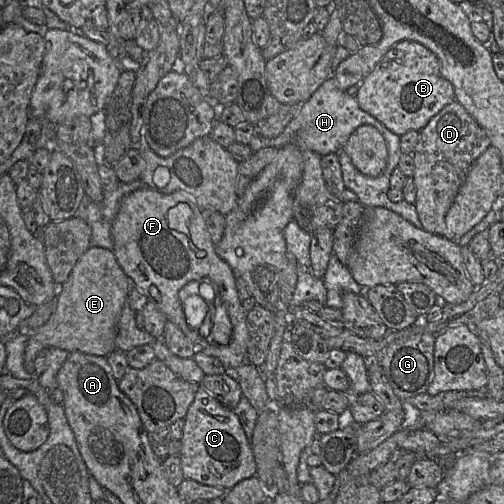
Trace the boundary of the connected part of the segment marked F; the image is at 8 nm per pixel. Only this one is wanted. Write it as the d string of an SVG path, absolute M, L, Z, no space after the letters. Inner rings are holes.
M150 188L135 190L124 197L121 202L118 213L111 227L113 239L113 253L116 260L134 284L147 298L153 303L166 319L177 325L186 337L195 346L195 351L202 352L205 355L219 359L224 367L225 373L235 379L235 370L248 363L248 328L246 321L246 312L243 310L239 295L237 292L236 277L231 267L221 259L213 244L205 221L202 217L202 209L188 193L177 190L170 194L160 193ZM208 279L216 288L213 294L213 302L216 305L216 314L210 315L215 322L227 319L231 326L231 341L226 346L218 344L209 344L208 336L202 337L197 328L189 324L189 318L183 311L179 299L180 289L190 281Z

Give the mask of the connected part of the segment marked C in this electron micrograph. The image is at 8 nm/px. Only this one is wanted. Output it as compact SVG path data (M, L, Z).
M199 386L184 417L179 458L183 476L203 485L233 488L238 482L256 476L256 463L251 443L238 416Z

